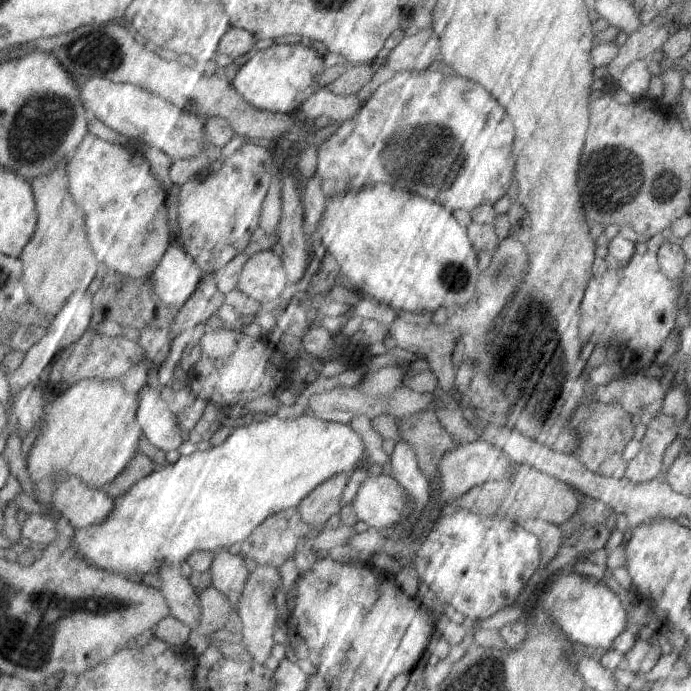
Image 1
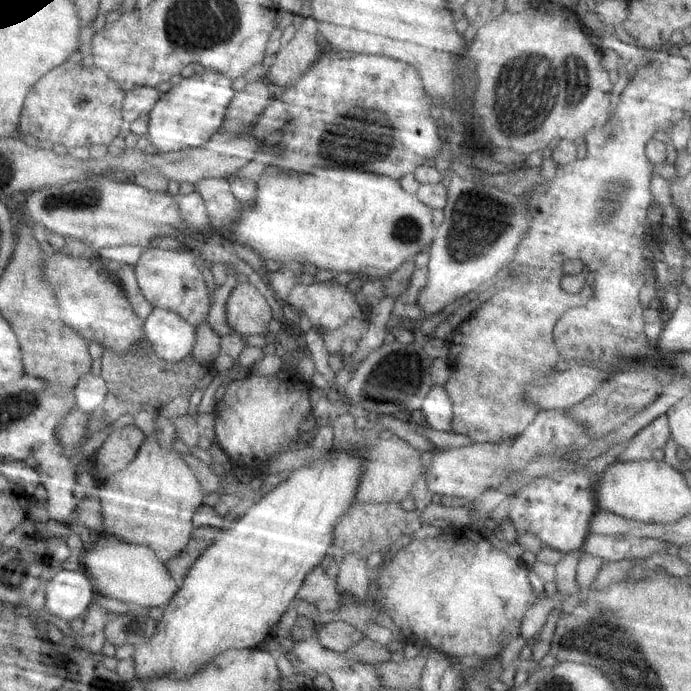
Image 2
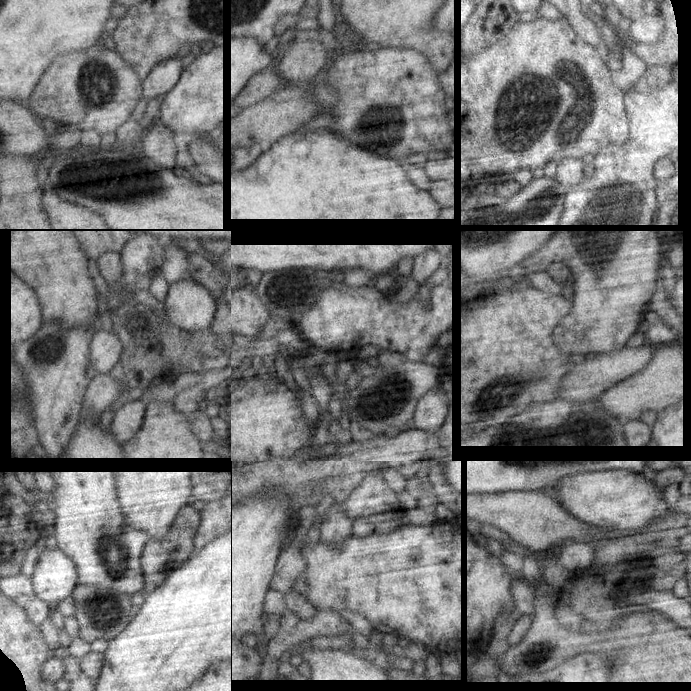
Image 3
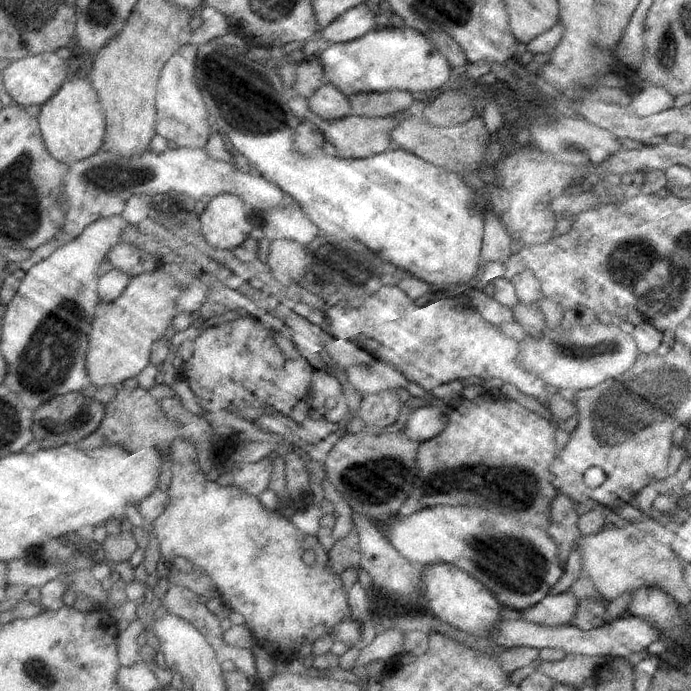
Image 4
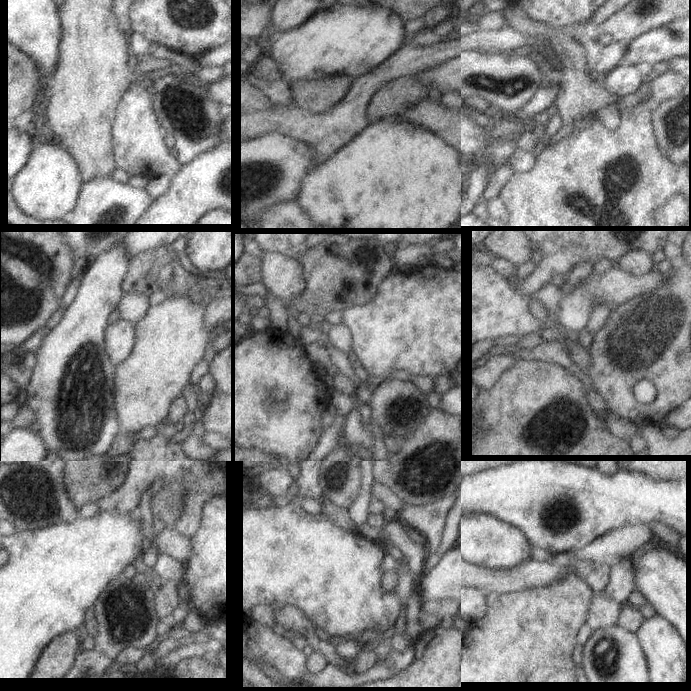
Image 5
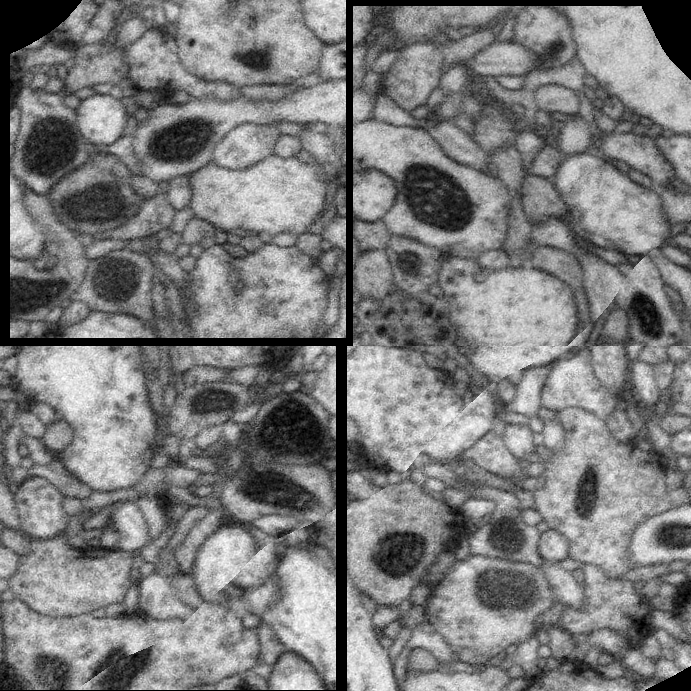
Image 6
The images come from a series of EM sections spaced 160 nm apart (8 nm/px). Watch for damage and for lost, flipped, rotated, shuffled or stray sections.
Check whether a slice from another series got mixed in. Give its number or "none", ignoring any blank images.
none

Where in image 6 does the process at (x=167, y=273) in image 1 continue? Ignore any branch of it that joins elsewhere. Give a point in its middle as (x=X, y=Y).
(x=369, y=195)

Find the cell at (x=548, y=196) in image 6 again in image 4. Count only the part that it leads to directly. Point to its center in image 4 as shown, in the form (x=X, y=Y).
(x=363, y=104)

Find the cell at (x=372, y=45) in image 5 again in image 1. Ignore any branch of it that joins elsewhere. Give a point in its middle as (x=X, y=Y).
(x=277, y=80)

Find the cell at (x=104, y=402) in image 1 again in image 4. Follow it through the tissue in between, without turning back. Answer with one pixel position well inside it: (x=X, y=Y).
(x=122, y=334)

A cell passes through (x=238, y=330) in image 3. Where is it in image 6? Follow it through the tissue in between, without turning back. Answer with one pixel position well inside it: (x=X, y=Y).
(x=372, y=278)

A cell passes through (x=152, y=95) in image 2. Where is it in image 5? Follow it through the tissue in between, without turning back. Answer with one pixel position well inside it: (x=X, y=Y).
(x=301, y=0)

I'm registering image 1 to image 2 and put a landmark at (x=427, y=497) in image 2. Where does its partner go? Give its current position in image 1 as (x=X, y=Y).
(x=363, y=517)

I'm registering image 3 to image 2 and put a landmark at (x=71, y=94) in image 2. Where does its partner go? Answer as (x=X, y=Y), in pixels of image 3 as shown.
(x=84, y=71)

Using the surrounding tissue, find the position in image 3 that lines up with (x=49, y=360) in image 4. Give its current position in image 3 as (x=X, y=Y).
(x=112, y=522)

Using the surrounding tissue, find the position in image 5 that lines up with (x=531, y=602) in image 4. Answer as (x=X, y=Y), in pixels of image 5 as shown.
(x=578, y=541)

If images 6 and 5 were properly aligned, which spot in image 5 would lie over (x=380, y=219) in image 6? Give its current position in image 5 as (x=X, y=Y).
(x=245, y=246)

